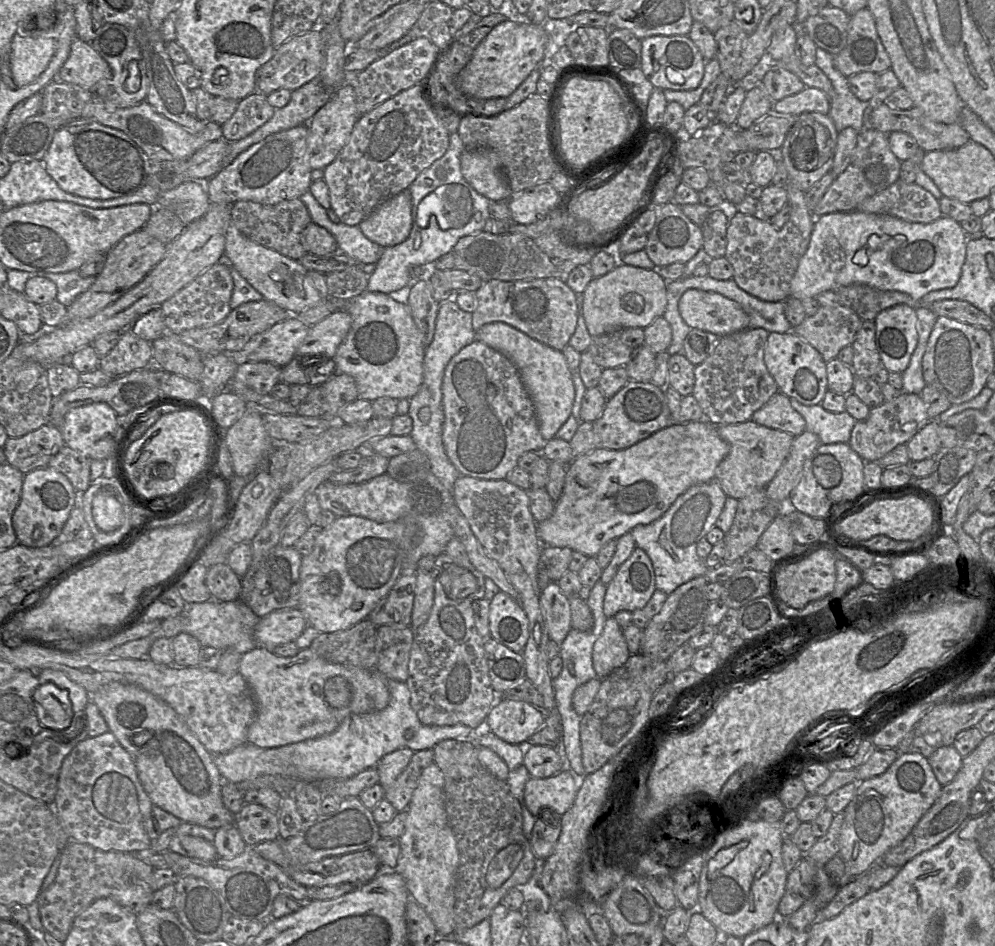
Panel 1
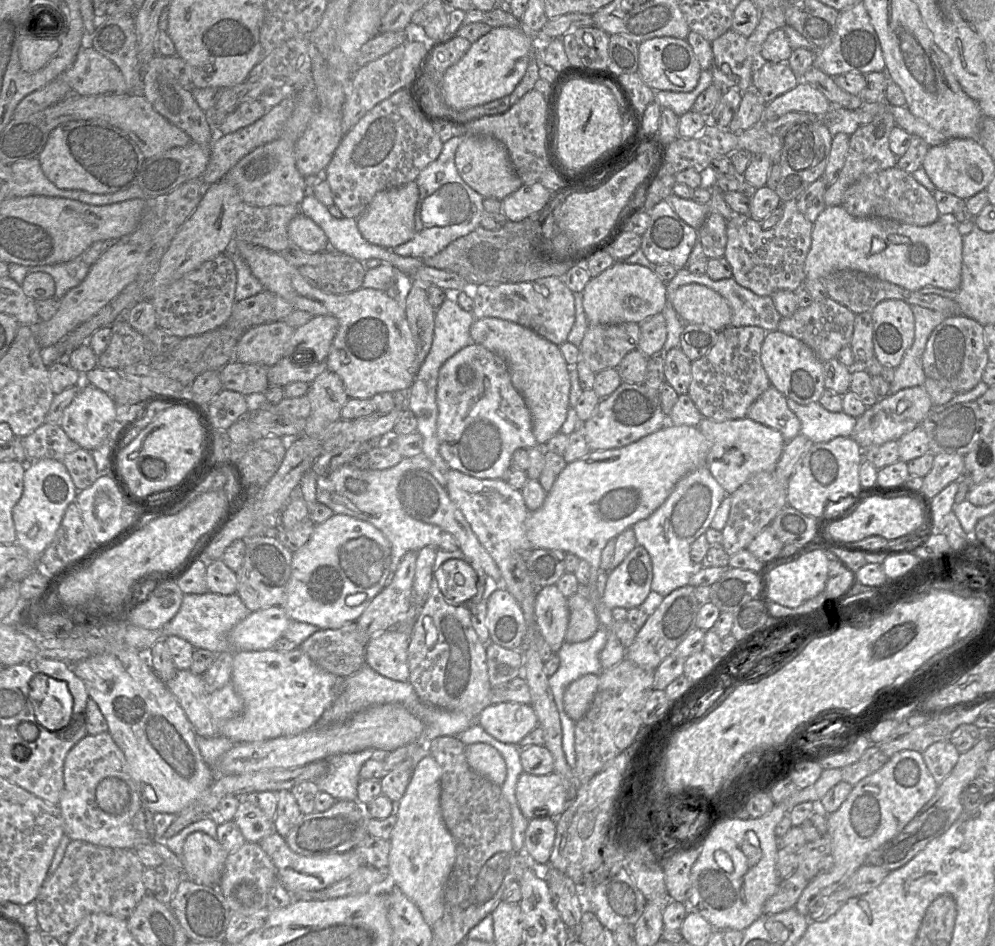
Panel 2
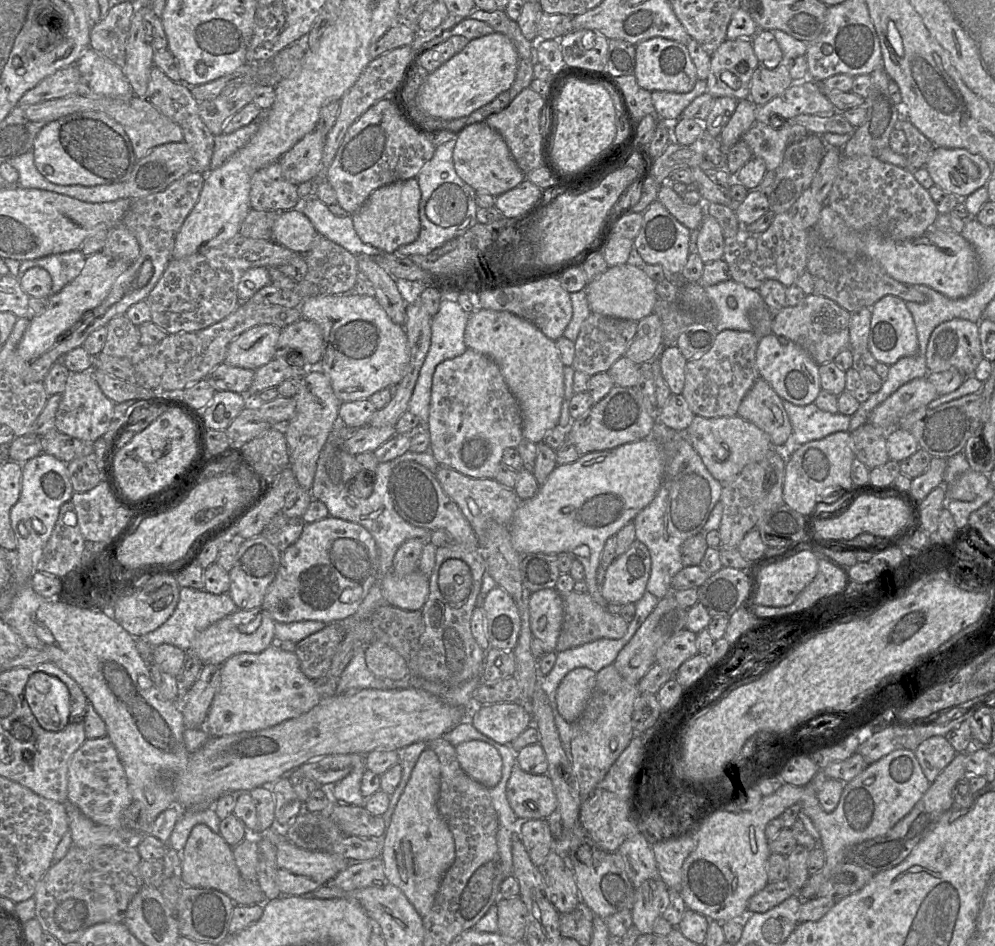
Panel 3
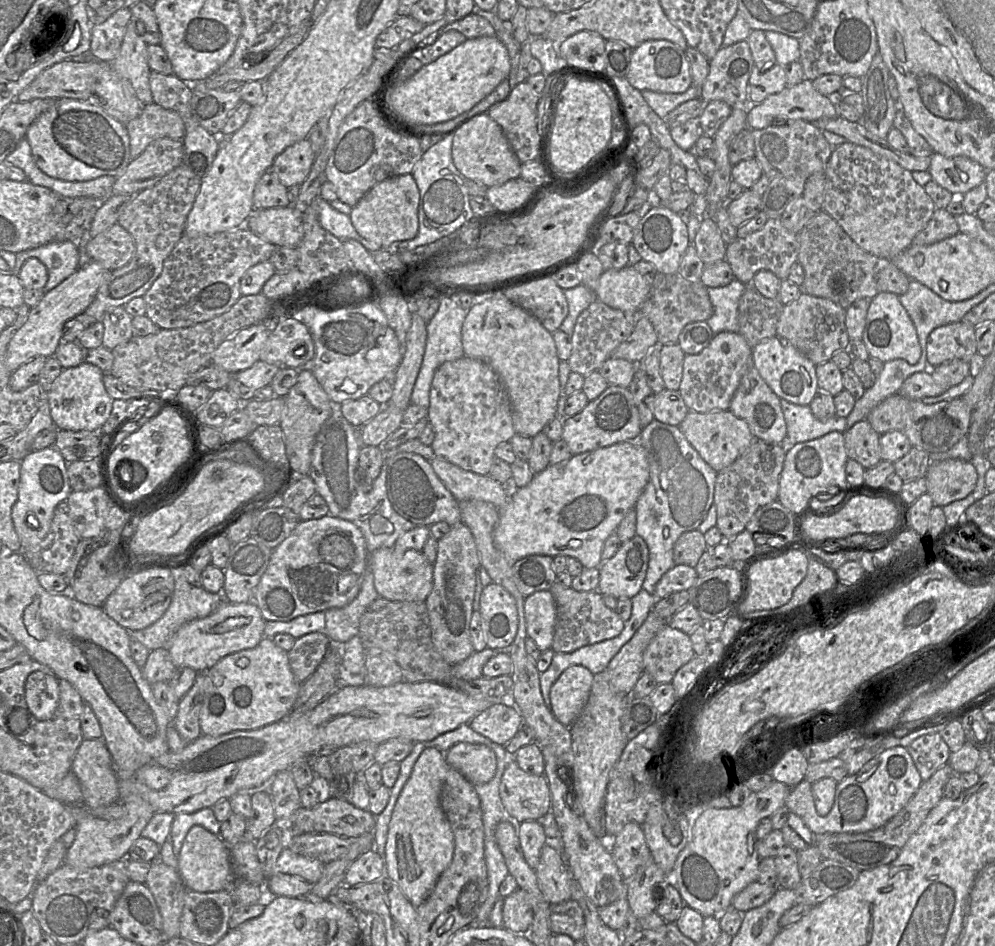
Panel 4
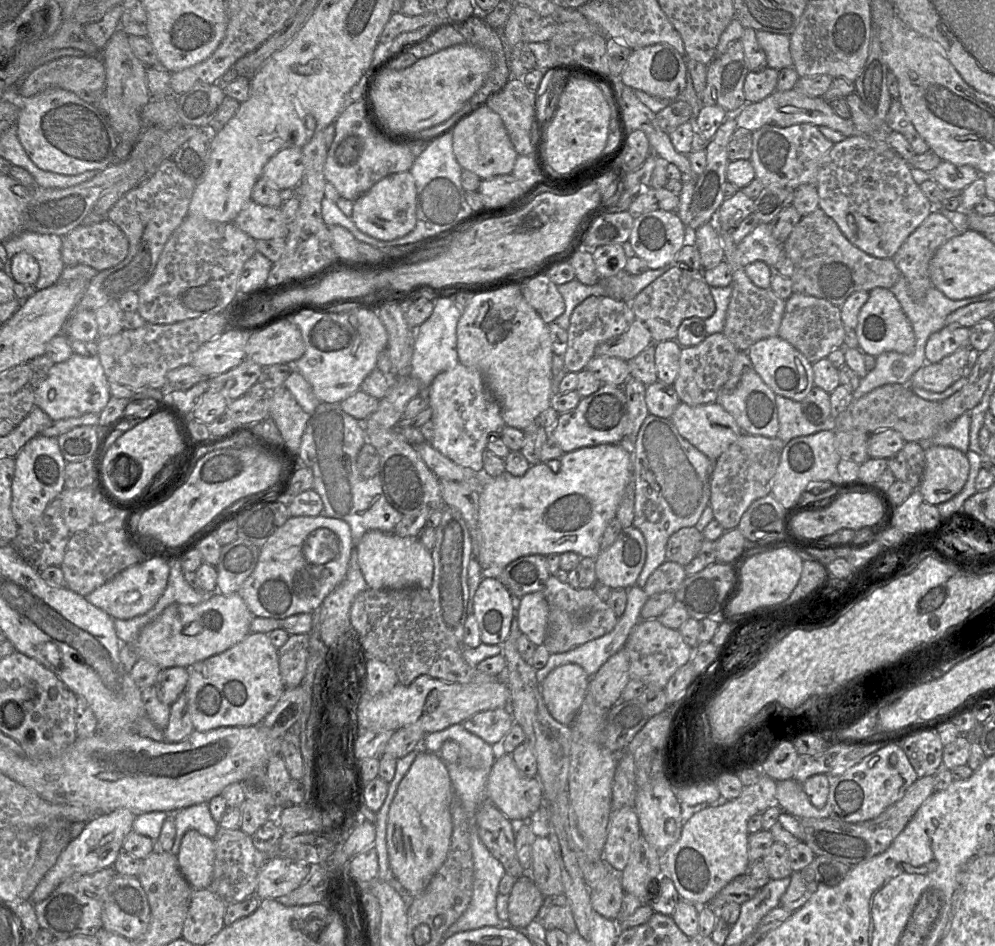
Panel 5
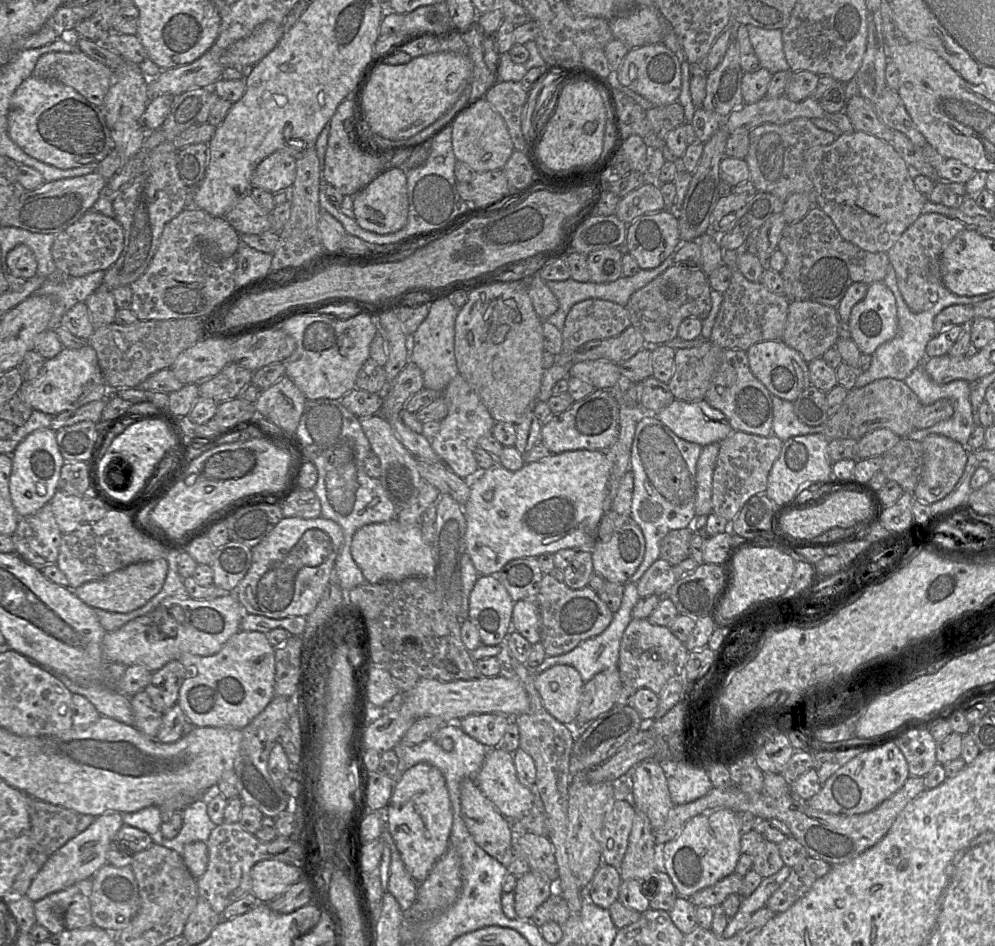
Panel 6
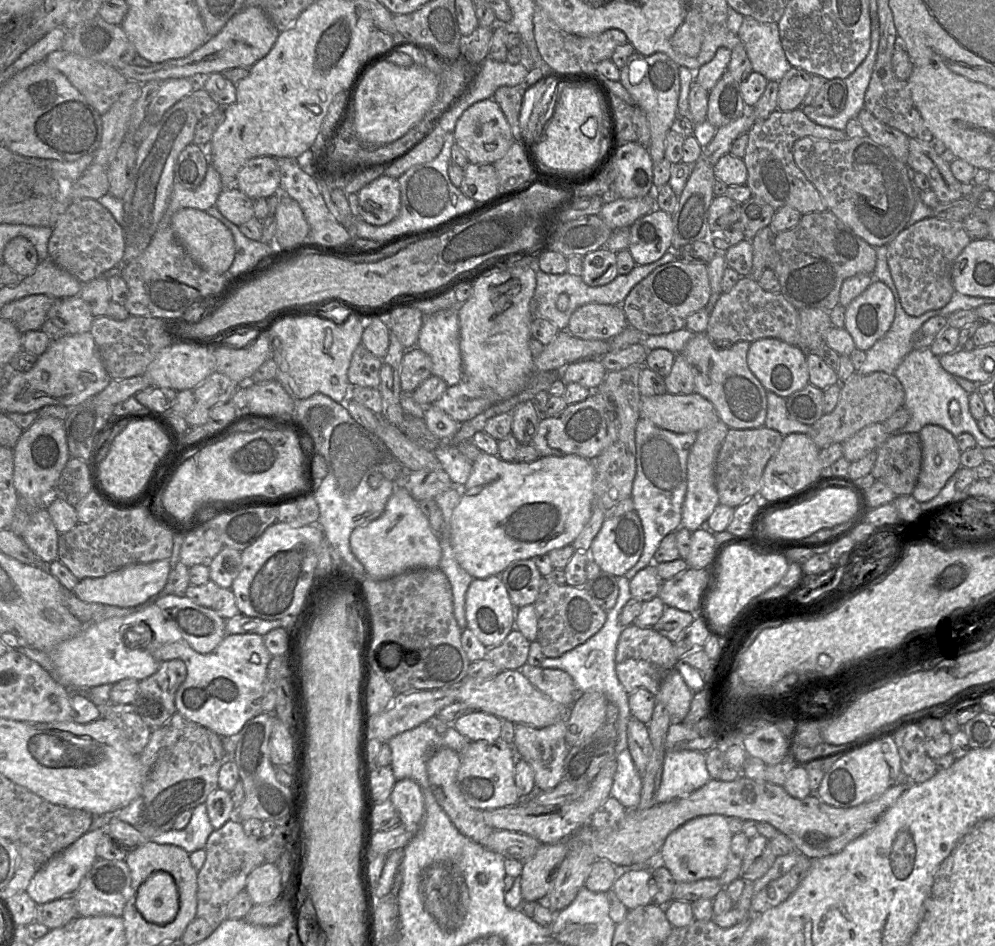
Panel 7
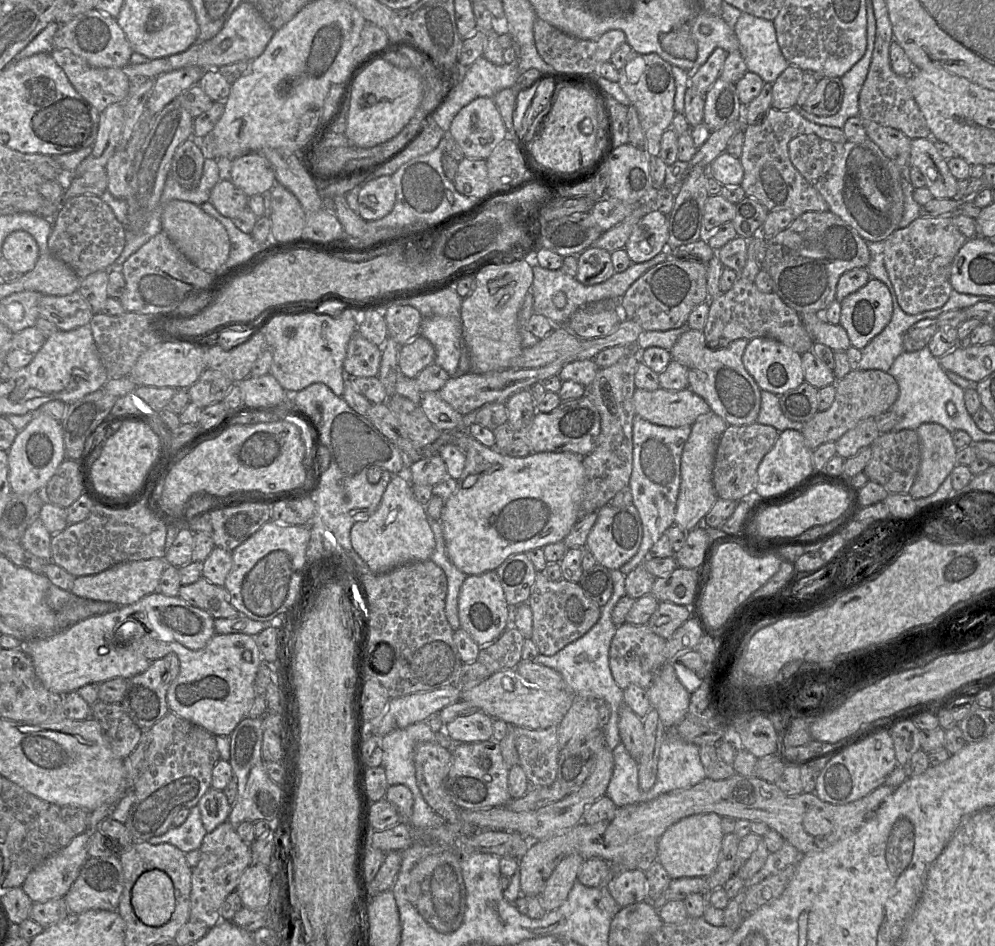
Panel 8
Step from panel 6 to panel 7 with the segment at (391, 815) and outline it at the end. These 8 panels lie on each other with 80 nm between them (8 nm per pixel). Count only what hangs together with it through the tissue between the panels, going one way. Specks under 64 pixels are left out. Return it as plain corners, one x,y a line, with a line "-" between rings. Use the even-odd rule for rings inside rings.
411,779
398,780
393,786
389,801
393,804
400,823
414,836
419,831
425,814
420,786

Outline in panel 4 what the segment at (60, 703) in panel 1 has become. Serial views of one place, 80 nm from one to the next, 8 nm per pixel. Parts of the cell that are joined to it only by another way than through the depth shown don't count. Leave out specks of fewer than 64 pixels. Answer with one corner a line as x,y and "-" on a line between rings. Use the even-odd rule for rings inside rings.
41,671
32,672
25,683
25,700
37,720
52,718
59,703
57,679

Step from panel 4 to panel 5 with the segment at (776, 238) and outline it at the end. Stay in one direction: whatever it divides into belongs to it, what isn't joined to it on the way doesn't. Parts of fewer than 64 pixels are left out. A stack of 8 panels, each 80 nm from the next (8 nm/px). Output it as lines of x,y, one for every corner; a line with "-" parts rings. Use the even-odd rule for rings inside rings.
769,223
759,224
736,245
736,262
745,267
753,262
762,261
775,268
779,261
786,257
783,243
773,236

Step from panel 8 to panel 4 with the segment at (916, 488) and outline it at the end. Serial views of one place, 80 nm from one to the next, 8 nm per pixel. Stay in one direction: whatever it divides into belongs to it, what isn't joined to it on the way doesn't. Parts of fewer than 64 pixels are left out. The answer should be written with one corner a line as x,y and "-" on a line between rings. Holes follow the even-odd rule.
960,459
932,460
926,473
927,493
932,497
934,506
946,506
962,500
971,494
978,480
975,467
971,462

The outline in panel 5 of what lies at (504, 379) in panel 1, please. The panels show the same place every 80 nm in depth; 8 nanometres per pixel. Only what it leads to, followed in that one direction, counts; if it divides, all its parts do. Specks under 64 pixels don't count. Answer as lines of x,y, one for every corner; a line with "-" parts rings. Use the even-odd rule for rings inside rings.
460,362
438,374
429,387
429,408
434,423
431,446
454,463
474,471
483,469
482,454
489,437
499,435
506,425
500,406
486,386
481,374

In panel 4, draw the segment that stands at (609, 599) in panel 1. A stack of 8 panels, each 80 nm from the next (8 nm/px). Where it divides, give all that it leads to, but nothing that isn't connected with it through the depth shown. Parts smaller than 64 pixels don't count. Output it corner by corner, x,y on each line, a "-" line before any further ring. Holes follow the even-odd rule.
639,535
620,544
616,554
599,566
598,591
615,598
637,595
642,588
649,563
649,550

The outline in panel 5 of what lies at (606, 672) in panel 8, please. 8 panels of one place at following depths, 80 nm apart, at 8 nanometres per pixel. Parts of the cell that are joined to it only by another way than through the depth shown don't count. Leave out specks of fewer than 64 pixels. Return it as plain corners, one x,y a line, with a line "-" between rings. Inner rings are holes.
634,585
628,588
626,608
624,613
618,618
615,627
606,635
588,641
573,650
564,653
551,654
547,664
542,669
536,671
538,683
542,683
552,670
565,664
577,664
585,670
590,678
594,676
611,656
624,647
631,630
641,621
640,612
647,599
648,596
639,586

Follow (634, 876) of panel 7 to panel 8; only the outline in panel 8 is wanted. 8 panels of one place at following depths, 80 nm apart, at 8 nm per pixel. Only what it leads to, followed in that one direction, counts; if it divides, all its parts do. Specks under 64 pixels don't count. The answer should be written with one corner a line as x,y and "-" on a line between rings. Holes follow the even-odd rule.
639,869
622,872
609,881
607,888
620,907
648,901
648,880

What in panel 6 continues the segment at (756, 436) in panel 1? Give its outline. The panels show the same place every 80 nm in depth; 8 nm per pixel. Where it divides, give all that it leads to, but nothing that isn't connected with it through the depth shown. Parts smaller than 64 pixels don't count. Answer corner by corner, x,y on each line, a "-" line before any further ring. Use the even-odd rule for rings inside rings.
674,399
656,414
656,418
669,427
679,438
701,446
715,442
720,443
734,431
725,414
712,407
706,400
686,402

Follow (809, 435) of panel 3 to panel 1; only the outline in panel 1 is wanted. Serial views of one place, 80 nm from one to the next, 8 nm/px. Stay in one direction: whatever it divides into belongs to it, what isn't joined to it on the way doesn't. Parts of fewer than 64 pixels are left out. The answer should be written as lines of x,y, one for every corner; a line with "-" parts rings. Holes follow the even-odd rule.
790,398
791,406
803,416
806,431
816,434
821,443
849,443
852,429
857,419
847,411
834,413
826,410
821,404
804,405
795,398

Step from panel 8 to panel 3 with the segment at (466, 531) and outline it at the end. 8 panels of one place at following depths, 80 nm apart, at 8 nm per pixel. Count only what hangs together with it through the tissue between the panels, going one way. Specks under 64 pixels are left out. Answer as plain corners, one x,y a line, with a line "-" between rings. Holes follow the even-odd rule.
652,439
629,442
612,449
589,452
569,464
557,465
537,493
529,499
520,501
508,525
512,545
522,554
566,554
581,562
584,568
584,581
587,593
603,608
607,601
602,597
596,582
596,573
606,540
650,504
656,497
663,482
666,454
662,447

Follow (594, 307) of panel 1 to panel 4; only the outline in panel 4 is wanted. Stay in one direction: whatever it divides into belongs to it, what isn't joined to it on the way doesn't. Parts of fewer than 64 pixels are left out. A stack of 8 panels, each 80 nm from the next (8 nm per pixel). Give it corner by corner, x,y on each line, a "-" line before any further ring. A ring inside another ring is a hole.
627,265
619,270
604,271
594,294
596,299
611,308
638,314
651,290
649,282

